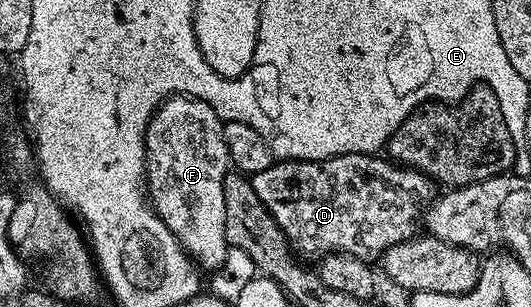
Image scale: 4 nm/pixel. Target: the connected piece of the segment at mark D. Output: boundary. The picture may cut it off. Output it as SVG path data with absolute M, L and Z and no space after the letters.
M340 154L334 158L311 158L299 162L277 160L271 168L263 168L263 172L252 175L251 181L255 196L263 200L275 224L285 233L290 247L305 260L320 260L331 254L380 259L385 250L418 233L417 222L419 226L423 211L435 198L432 178L411 166L402 166L377 154Z

